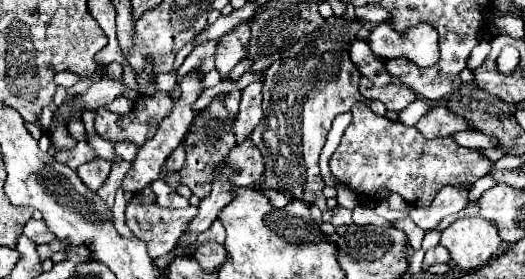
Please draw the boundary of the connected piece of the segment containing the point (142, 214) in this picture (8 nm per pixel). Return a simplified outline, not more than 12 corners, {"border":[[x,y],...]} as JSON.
{"border":[[127,203],[127,227],[139,227],[151,257],[175,249],[197,205],[169,209]]}

